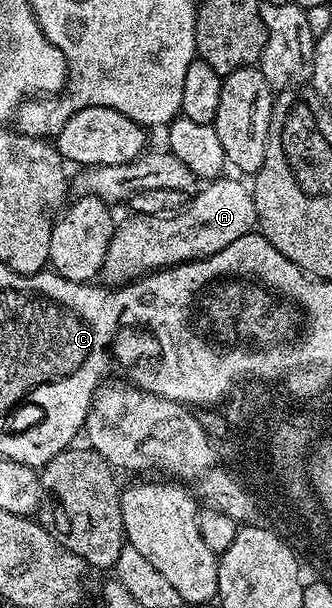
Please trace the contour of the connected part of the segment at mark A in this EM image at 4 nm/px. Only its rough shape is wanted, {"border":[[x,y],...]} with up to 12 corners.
{"border":[[228,177],[180,212],[121,221],[101,283],[129,284],[202,260],[257,225]]}

